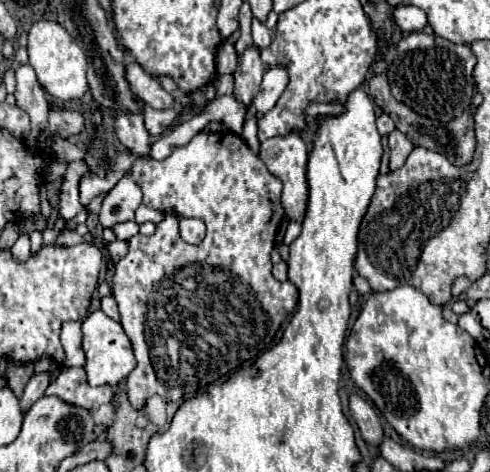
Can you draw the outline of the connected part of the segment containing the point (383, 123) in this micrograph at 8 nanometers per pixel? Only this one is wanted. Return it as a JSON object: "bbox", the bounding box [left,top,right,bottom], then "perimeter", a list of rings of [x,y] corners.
{"bbox":[376,113,396,135],"perimeter":[[[382,113],[382,115],[376,119],[376,127],[378,127],[378,133],[380,133],[380,135],[390,135],[390,133],[396,129],[394,121],[392,121],[386,113]]]}

